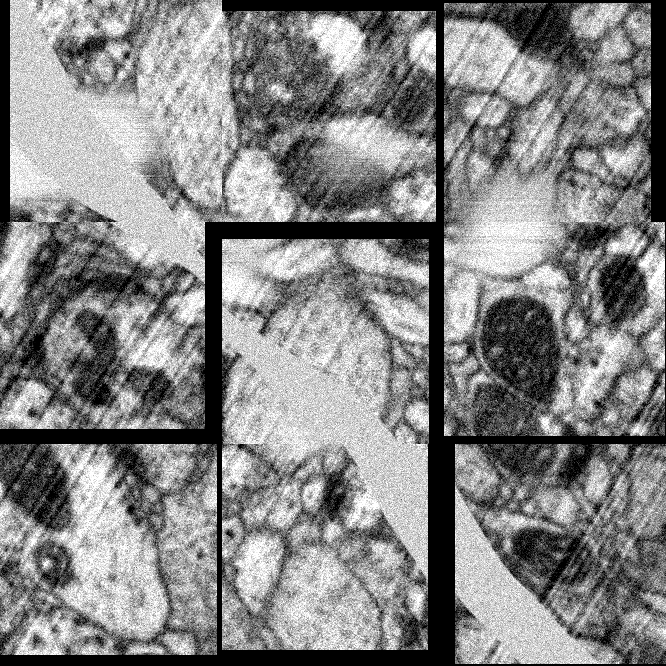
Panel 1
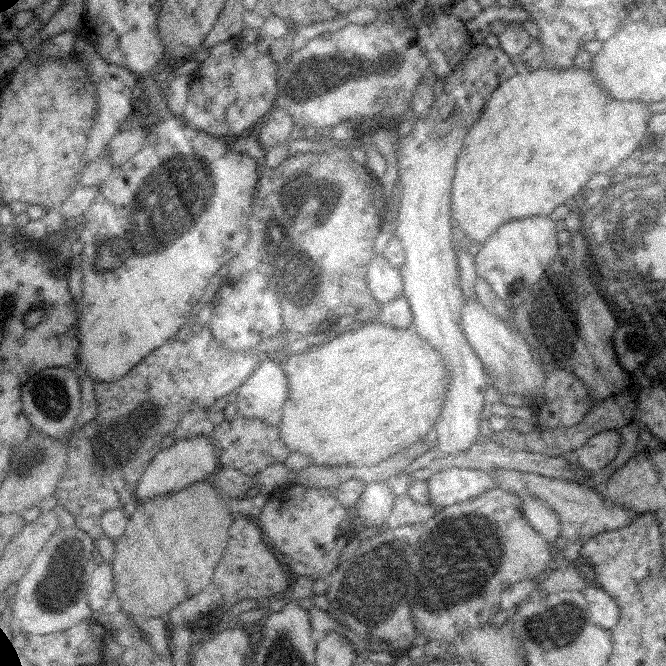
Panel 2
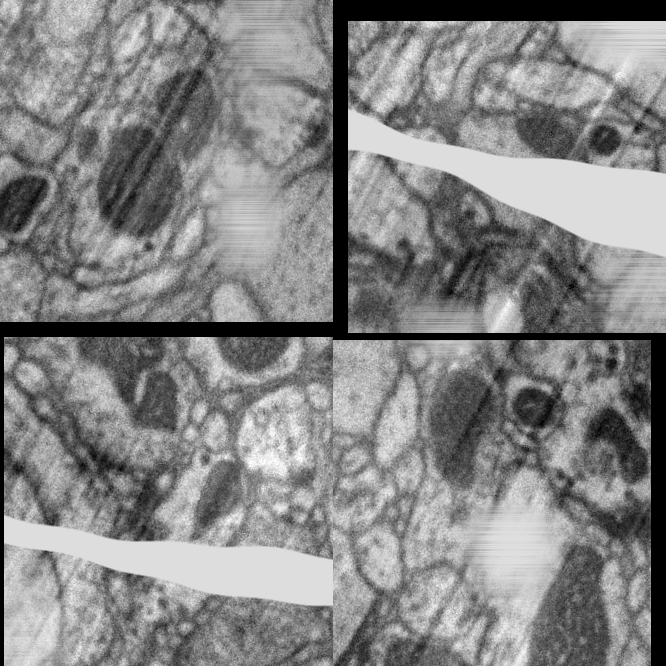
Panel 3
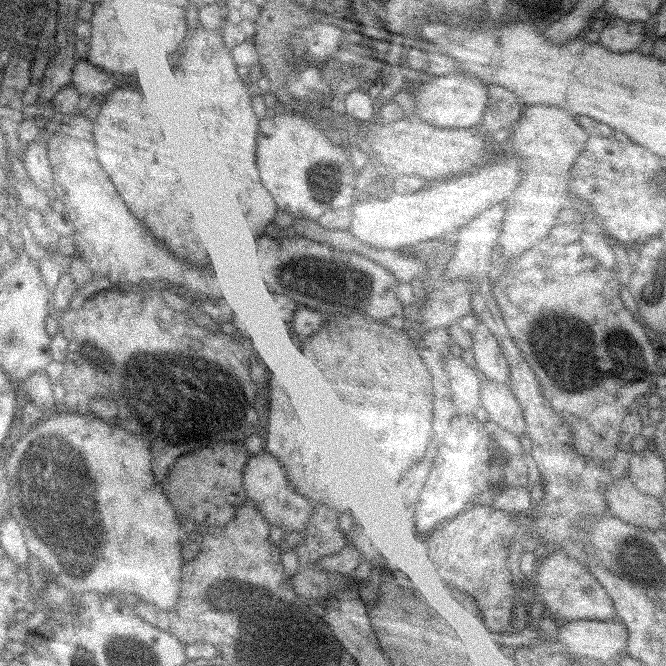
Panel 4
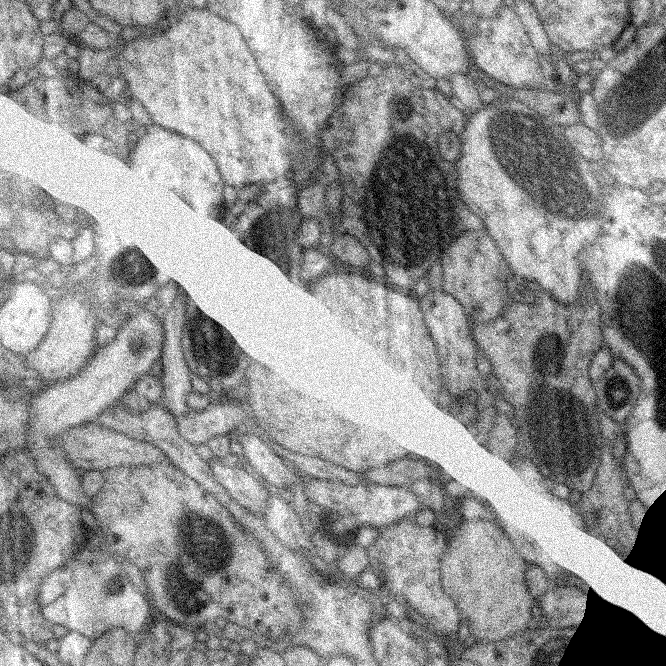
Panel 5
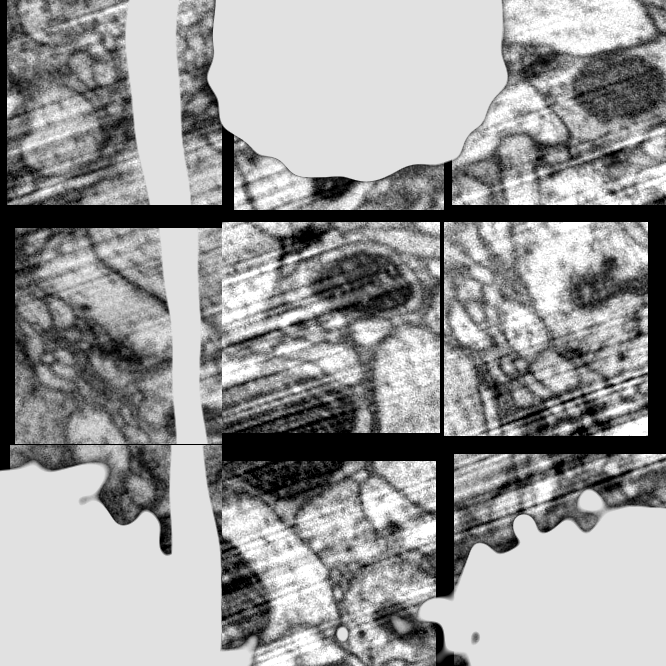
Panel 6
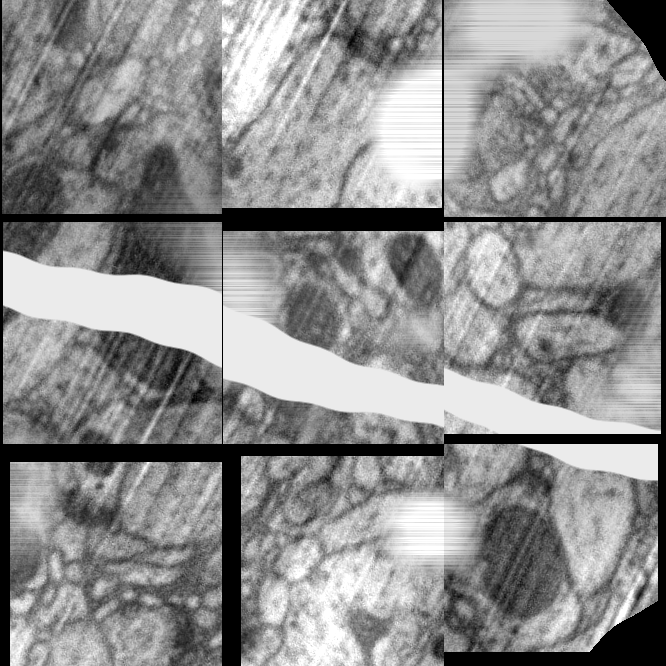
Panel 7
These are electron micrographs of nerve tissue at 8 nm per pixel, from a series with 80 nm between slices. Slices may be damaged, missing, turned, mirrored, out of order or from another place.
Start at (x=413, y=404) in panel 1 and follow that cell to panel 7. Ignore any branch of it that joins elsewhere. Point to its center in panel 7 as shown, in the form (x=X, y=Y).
(x=272, y=600)

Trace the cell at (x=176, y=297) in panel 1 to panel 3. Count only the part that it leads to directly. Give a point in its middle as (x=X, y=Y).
(x=31, y=376)

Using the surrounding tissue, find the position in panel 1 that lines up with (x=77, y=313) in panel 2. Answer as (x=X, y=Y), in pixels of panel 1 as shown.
(x=89, y=611)

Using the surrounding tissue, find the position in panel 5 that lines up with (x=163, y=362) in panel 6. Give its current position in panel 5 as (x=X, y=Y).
(x=338, y=91)

